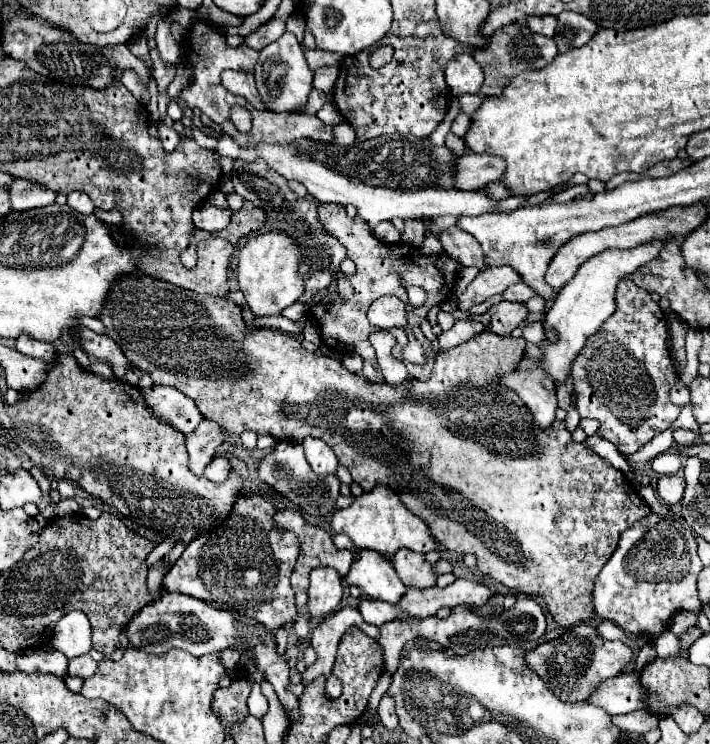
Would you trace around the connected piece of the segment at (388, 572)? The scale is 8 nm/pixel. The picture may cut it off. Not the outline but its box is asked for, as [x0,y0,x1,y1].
[345,550,407,604]

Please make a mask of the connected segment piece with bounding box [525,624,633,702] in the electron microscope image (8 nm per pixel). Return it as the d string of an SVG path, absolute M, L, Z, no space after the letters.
M577 624L571 630L567 630L563 636L529 650L525 656L527 666L535 670L539 676L543 676L549 688L563 702L587 700L591 690L595 690L601 680L621 674L625 666L631 662L631 658L633 658L633 650L625 642L605 640L589 624Z

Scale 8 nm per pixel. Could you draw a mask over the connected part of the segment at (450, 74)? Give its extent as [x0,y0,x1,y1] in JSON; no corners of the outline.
[445,54,483,96]

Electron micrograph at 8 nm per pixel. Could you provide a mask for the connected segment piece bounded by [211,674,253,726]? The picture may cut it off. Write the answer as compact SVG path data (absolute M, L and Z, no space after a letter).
M241 674L237 676L237 680L233 680L233 684L229 688L219 688L213 694L213 712L221 714L229 726L233 722L243 720L249 712L247 712L247 696L251 690L251 682L253 678L249 674Z

